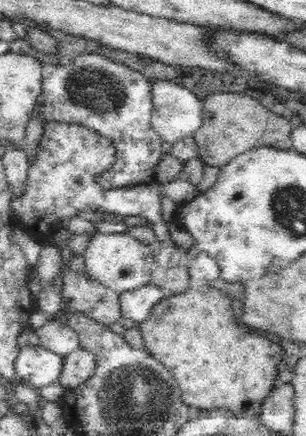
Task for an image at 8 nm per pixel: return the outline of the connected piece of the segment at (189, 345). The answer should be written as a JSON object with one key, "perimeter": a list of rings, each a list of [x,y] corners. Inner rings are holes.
{"perimeter":[[[205,286],[194,291],[189,288],[179,295],[167,295],[152,311],[152,315],[139,323],[139,330],[143,336],[145,349],[156,360],[164,363],[172,375],[178,379],[182,387],[182,399],[196,412],[199,409],[212,407],[225,408],[235,416],[244,418],[259,417],[262,403],[268,394],[278,385],[276,377],[283,365],[284,349],[266,337],[248,333],[232,311],[230,295],[222,293],[214,287]]]}

